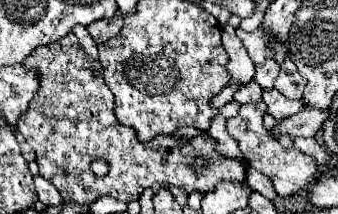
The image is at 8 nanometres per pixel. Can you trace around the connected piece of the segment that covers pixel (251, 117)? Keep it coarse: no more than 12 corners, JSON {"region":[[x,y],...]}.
{"region":[[266,103],[226,121],[246,163],[280,197],[314,183],[316,161],[266,135]]}

